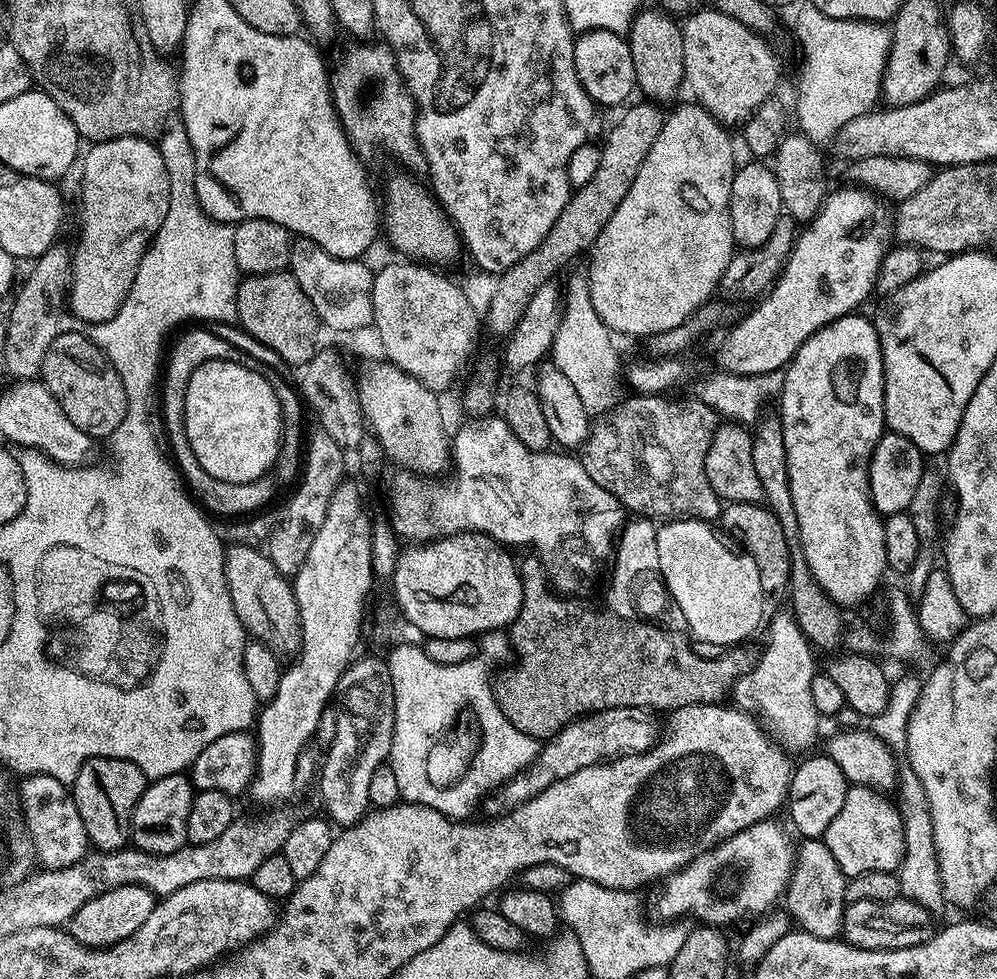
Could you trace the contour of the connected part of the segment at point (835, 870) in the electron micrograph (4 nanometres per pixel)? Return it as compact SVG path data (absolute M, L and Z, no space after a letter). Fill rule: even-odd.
M808 838L799 845L795 869L786 895L786 911L795 927L818 938L837 939L844 930L844 909L849 903L849 877L834 862L834 854L825 846L823 839Z

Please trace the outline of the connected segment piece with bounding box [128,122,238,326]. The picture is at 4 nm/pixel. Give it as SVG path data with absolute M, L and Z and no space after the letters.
M169 123L158 137L158 147L162 162L166 162L166 174L170 178L170 210L166 210L166 218L162 218L162 226L138 266L138 274L134 278L134 286L130 286L128 297L131 300L136 298L132 304L142 304L142 292L146 286L146 304L154 308L168 308L172 314L170 318L176 318L181 326L189 322L212 322L208 320L235 321L238 269L234 262L234 227L207 216L204 207L198 202L196 159L183 123Z

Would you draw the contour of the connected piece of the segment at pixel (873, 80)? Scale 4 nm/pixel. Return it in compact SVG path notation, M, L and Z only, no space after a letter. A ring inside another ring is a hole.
M805 6L796 16L796 40L804 51L804 61L796 84L794 120L800 123L801 133L825 146L839 137L846 122L877 107L892 33L880 22L835 20L822 14L822 10Z

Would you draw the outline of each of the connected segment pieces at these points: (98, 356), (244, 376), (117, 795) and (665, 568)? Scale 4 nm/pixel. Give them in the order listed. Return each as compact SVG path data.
M61 331L60 335L54 338L54 342L50 342L50 350L46 350L46 358L42 358L39 379L48 387L50 394L54 394L58 406L62 406L62 414L66 414L66 418L70 418L70 422L74 422L74 426L78 426L78 430L82 430L88 436L111 437L112 432L118 430L122 418L126 418L128 398L116 365L105 356L101 348L92 343L85 333L83 336L80 332Z
M205 360L198 370L194 370L194 374L190 374L184 395L183 418L194 458L202 462L202 470L206 470L206 474L214 474L214 478L222 482L245 484L259 480L269 475L272 463L277 463L282 439L280 403L270 382L266 382L263 371L248 368L234 360Z
M92 756L84 761L82 770L78 770L78 778L70 785L70 791L78 806L78 814L82 814L82 826L86 826L88 843L93 849L115 852L129 843L132 811L138 806L138 798L142 798L149 783L148 777L134 766L134 762L105 756Z
M672 518L657 527L658 566L660 577L668 588L673 605L680 607L688 628L704 644L728 644L724 646L740 646L744 639L765 619L764 595L762 582L758 582L758 566L754 566L754 558L750 558L743 550L731 552L702 520Z

